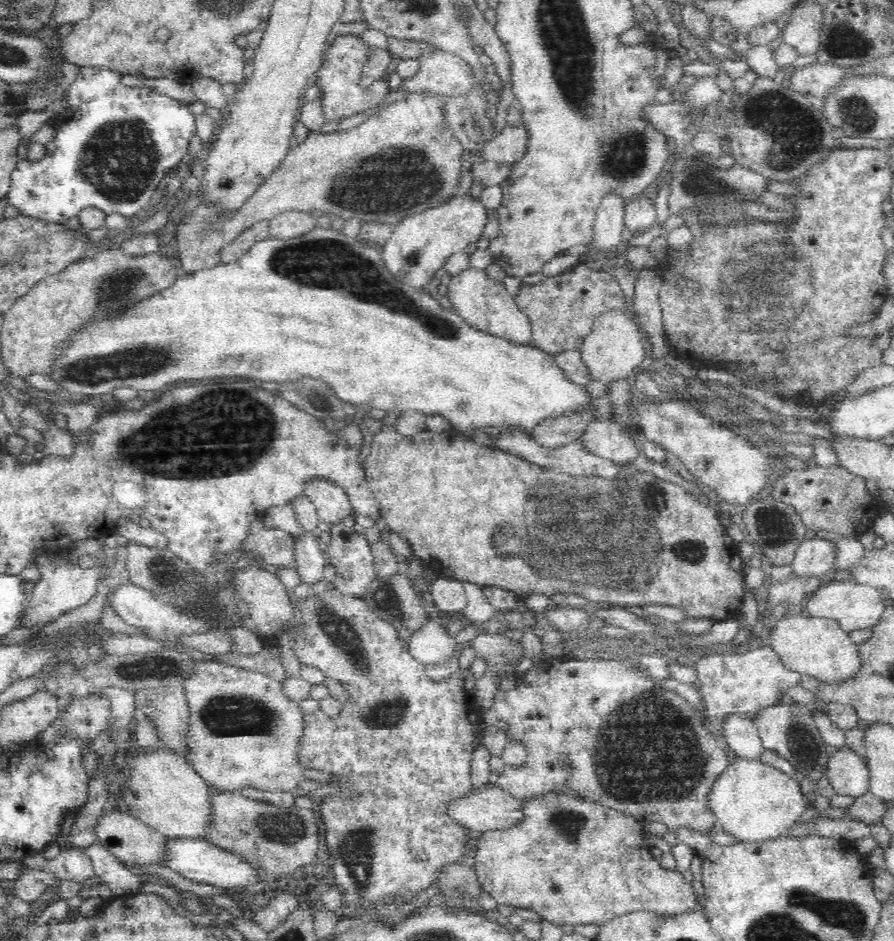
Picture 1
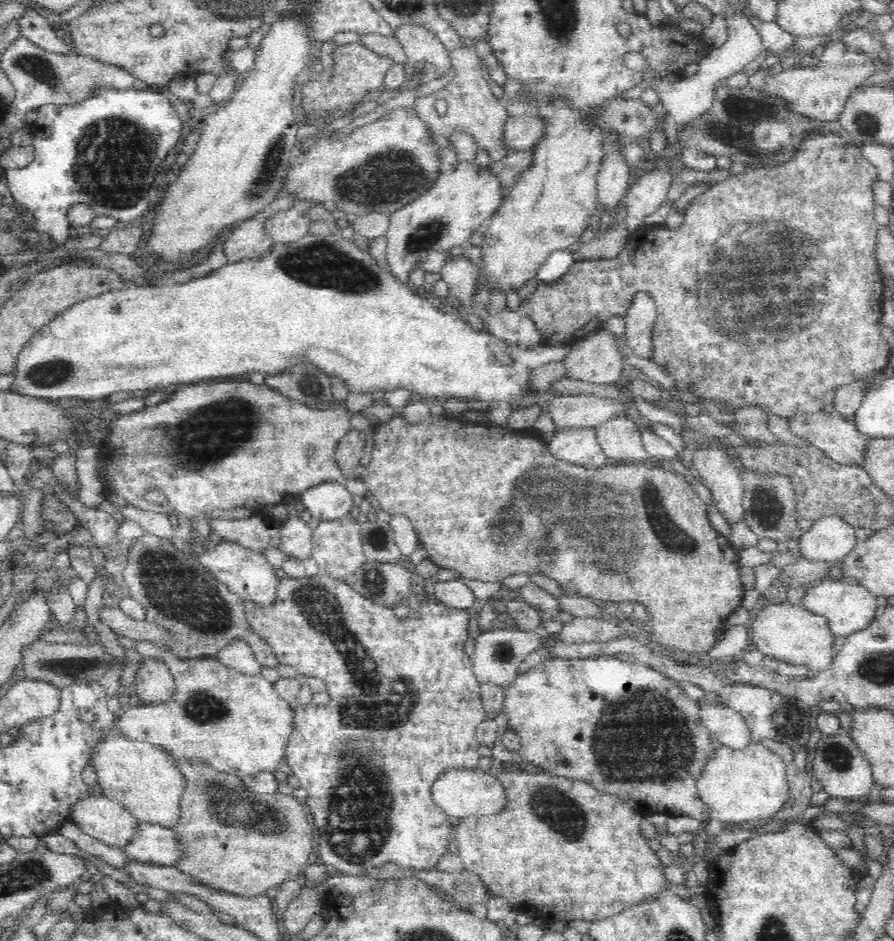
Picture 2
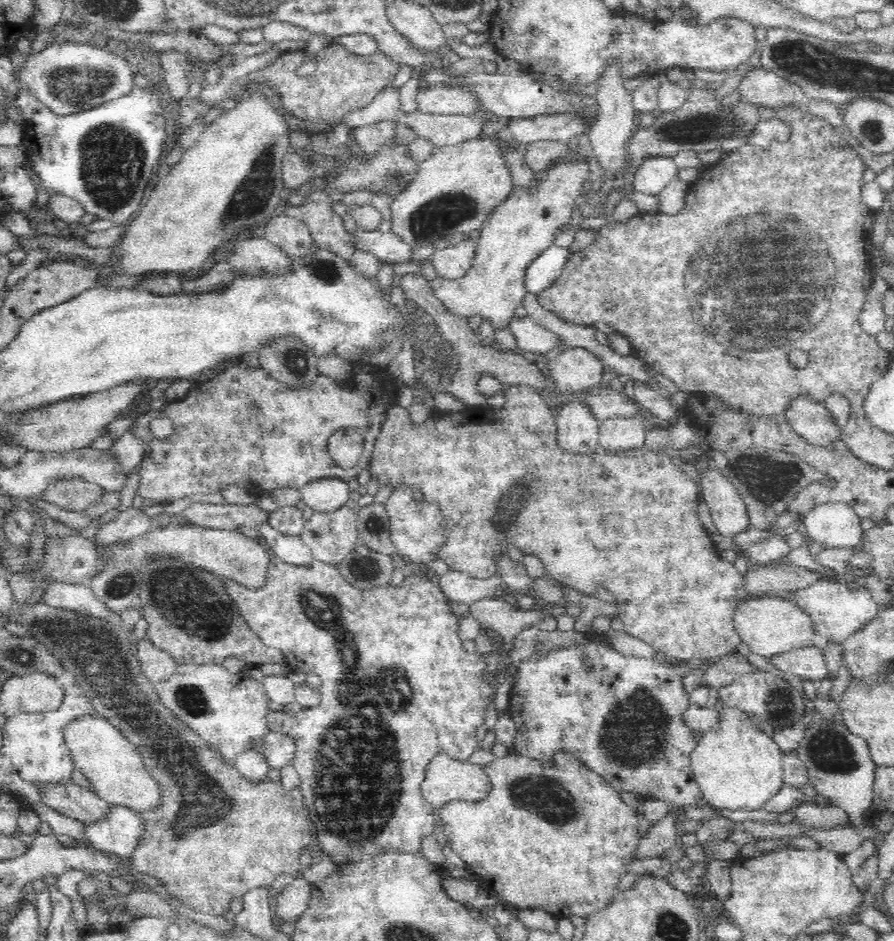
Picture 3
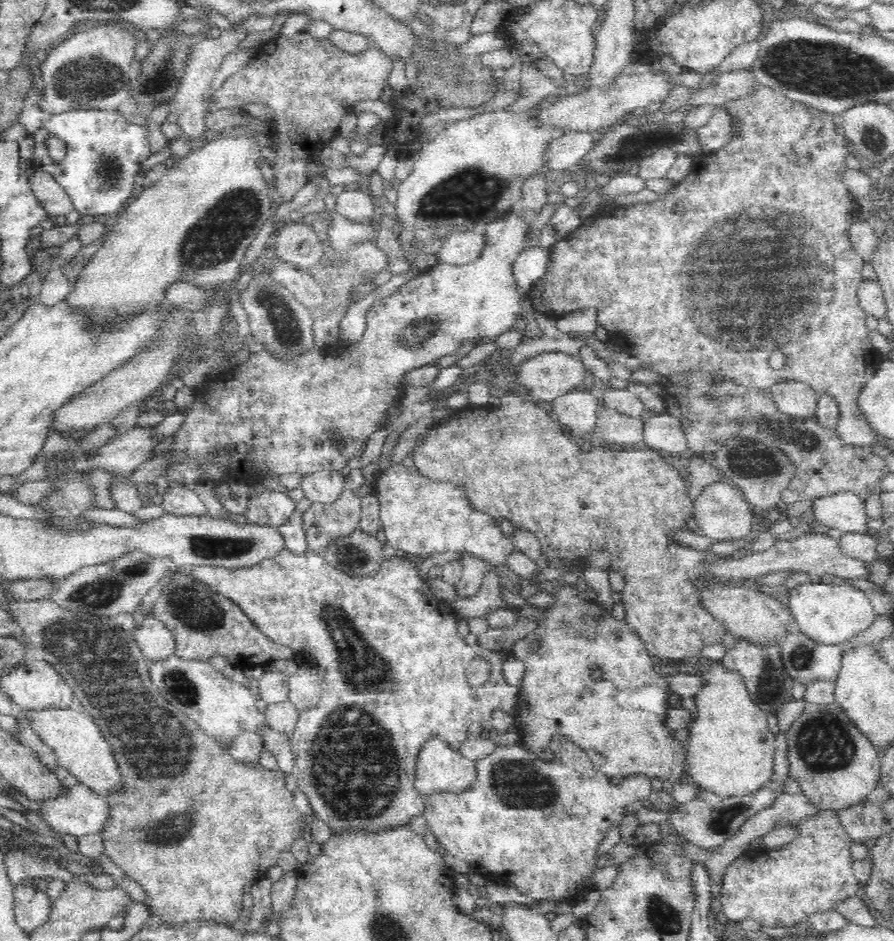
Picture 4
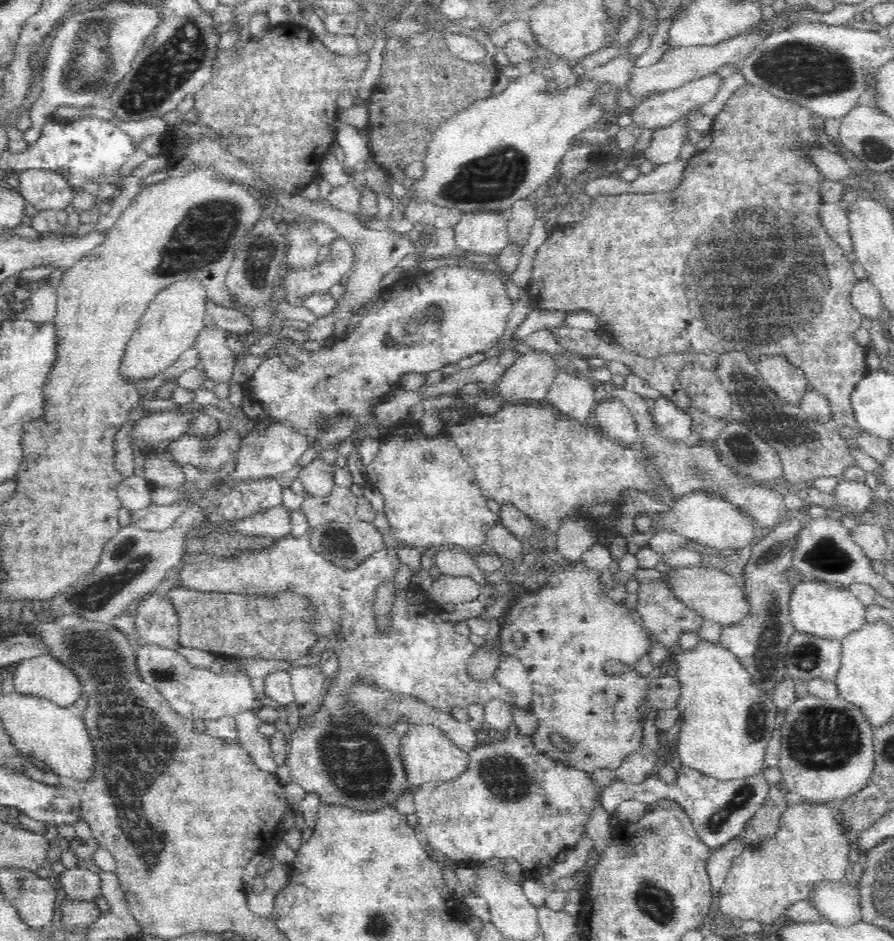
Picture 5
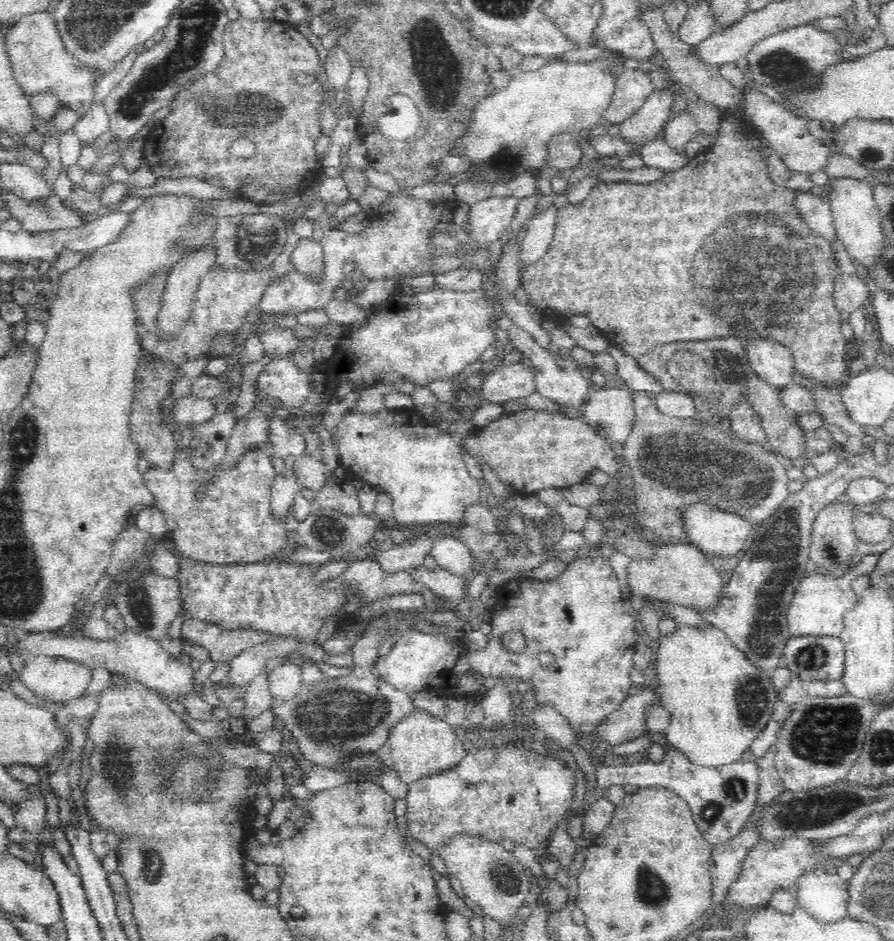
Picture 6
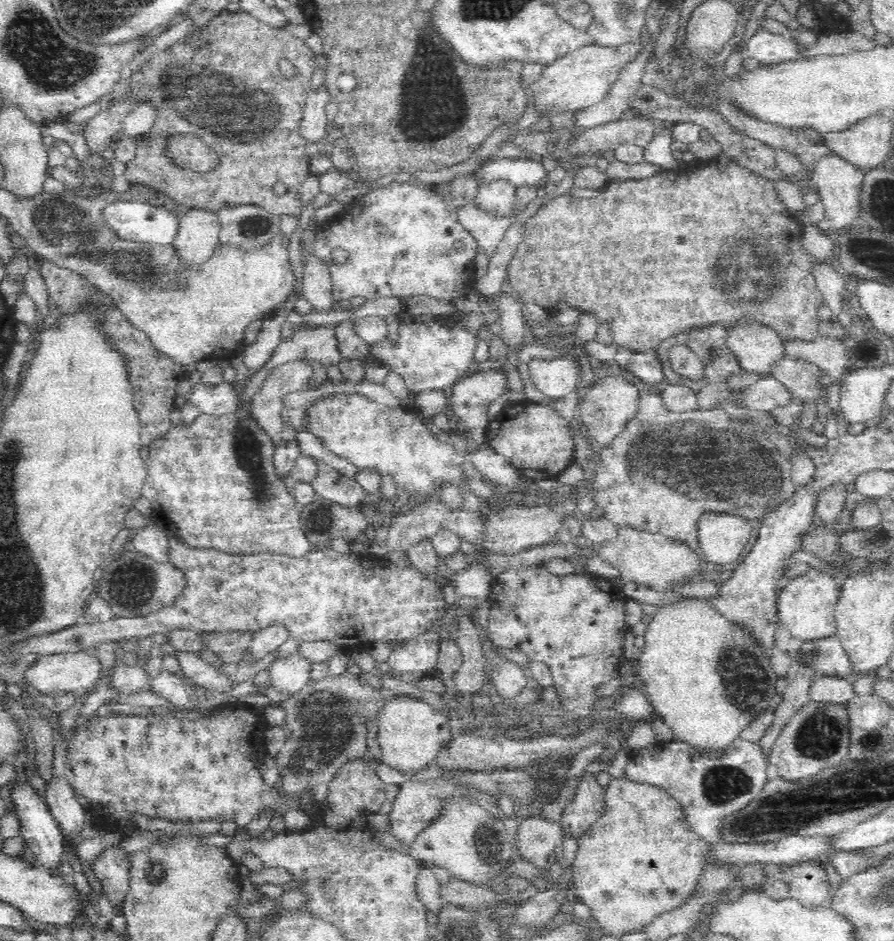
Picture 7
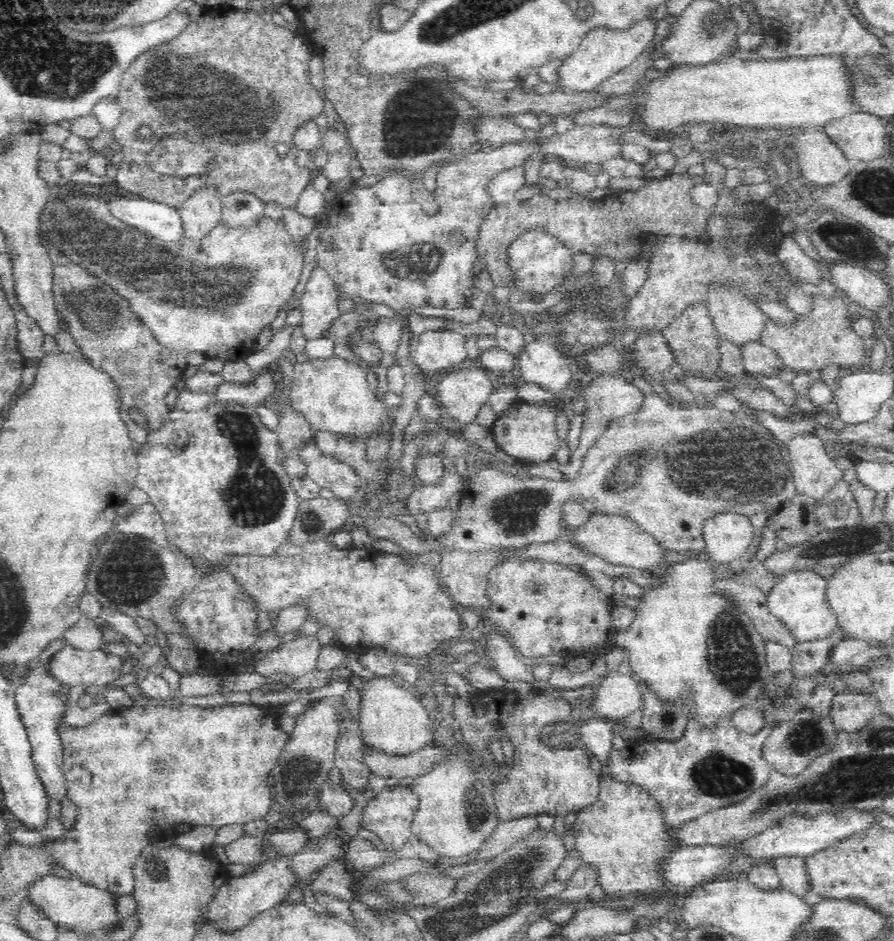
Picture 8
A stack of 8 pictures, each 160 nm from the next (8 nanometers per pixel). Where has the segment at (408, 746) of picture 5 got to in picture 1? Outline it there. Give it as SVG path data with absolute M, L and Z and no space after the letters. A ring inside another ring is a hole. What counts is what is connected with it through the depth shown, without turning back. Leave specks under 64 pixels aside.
M488 781L484 786L472 787L469 793L462 793L459 797L446 801L446 812L465 829L480 832L515 825L521 819L521 803L498 783Z

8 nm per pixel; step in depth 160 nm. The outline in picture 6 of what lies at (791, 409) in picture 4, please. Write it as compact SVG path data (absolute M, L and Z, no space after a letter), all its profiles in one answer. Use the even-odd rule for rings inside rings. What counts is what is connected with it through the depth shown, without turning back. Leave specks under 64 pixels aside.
M770 337L743 339L743 350L750 368L760 380L776 388L794 382L796 370L793 368L793 356L786 345Z

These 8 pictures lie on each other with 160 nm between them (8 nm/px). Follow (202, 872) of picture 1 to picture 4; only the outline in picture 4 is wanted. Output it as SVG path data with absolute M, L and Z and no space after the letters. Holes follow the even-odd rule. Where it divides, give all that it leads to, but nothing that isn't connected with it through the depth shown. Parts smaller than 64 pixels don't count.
M80 783L62 789L53 799L42 799L38 808L40 818L61 835L99 834L107 819L105 799Z

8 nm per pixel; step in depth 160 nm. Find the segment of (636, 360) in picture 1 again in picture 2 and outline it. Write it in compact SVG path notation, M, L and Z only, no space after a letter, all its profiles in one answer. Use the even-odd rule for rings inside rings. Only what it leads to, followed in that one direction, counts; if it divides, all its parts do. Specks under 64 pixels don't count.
M600 328L573 341L573 348L563 359L565 376L590 384L616 383L624 366L618 340L612 332Z

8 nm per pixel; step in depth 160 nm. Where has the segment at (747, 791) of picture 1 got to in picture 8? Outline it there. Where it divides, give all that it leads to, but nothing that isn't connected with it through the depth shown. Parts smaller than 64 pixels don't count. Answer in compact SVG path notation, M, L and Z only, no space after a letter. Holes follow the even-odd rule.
M697 555L695 558L684 558L684 560L678 560L678 562L667 561L662 566L664 570L662 573L657 576L657 583L650 587L646 588L641 592L640 604L636 606L634 611L634 616L632 624L630 627L621 633L620 644L626 651L625 660L629 661L629 666L631 667L632 674L643 684L650 685L652 689L656 689L656 693L662 697L662 699L679 699L683 690L690 685L692 691L694 691L694 701L696 701L696 714L692 716L692 720L698 719L702 723L706 723L708 727L711 727L720 717L728 717L733 714L733 712L738 707L750 706L754 704L755 700L759 697L761 693L762 685L764 681L771 677L772 673L767 667L765 661L765 650L764 638L760 635L760 632L755 628L752 619L748 616L746 611L742 611L742 607L728 595L722 593L722 589L716 587L716 570L713 568L713 564L705 555Z

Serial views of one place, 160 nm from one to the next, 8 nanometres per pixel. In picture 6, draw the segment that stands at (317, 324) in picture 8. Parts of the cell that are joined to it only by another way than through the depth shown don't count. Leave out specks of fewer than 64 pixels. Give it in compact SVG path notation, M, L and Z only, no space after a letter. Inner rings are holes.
M302 238L290 255L294 268L315 284L324 280L324 253L321 243L310 238Z

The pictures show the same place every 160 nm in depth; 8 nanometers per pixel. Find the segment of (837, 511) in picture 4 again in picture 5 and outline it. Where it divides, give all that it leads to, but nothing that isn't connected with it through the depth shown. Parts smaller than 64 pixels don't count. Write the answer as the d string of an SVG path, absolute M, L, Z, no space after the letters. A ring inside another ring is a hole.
M841 478L833 492L839 510L848 515L862 513L868 509L872 502L872 488L867 482L848 481Z

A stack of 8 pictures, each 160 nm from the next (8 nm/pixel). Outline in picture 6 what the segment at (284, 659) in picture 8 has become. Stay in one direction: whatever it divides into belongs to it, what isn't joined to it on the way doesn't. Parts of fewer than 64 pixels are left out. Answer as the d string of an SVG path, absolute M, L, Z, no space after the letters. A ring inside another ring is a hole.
M286 663L269 671L270 694L277 699L288 700L296 696L302 684L302 667Z

